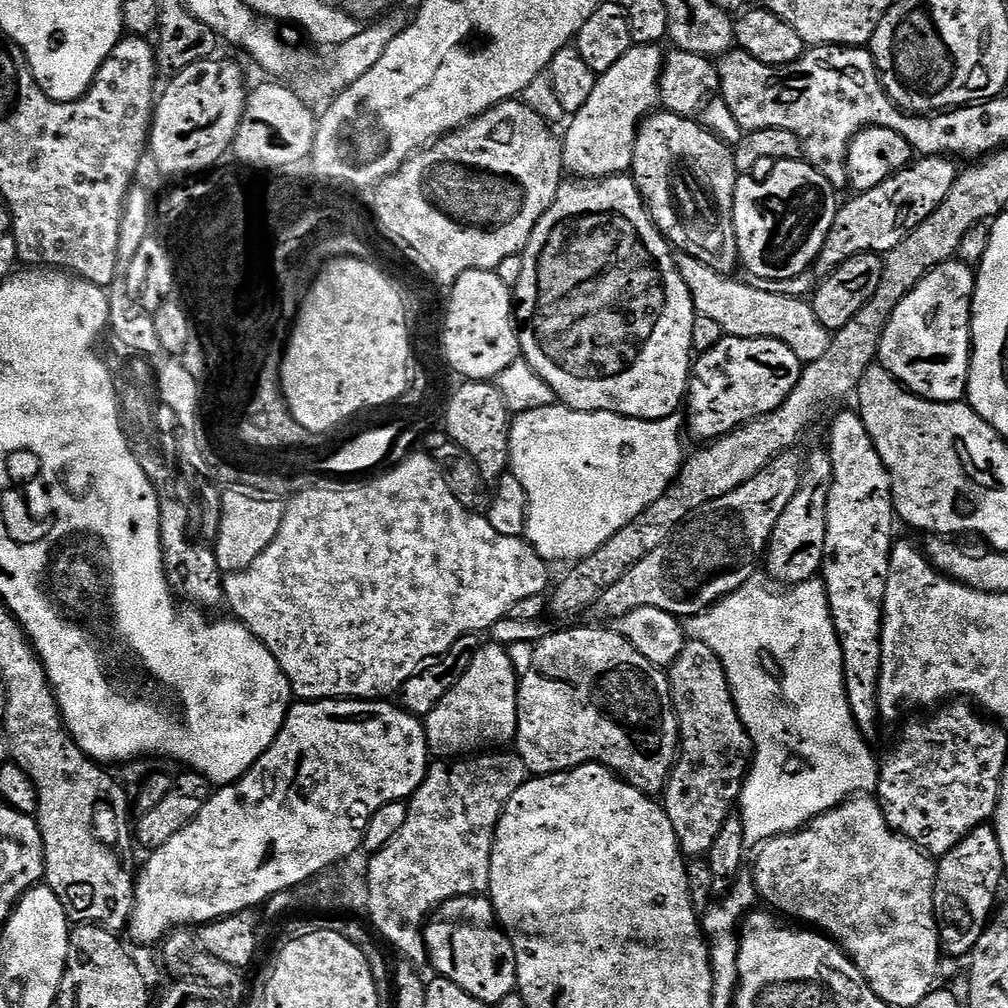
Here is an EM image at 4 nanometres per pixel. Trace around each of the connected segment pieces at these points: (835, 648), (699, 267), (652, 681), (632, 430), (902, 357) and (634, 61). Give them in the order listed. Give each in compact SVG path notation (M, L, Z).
M757 574L751 580L747 580L738 590L734 590L728 596L721 596L713 608L708 608L697 616L687 617L683 621L684 634L688 640L697 640L710 650L722 662L724 672L728 675L728 685L732 687L732 697L736 703L738 714L742 718L744 728L752 739L754 759L748 770L748 779L744 782L744 788L740 792L738 801L738 815L744 827L744 842L748 846L759 846L775 836L785 836L791 832L798 832L805 828L814 818L834 810L845 800L861 794L872 794L880 787L881 765L876 764L876 756L868 749L869 741L861 736L850 710L850 702L846 698L844 689L844 671L842 670L842 650L838 642L838 634L834 630L834 622L828 605L828 595L824 589L823 579L807 580L801 584L791 586L777 586L771 579Z
M685 252L676 256L676 269L678 274L682 274L682 282L686 282L686 290L690 290L697 316L705 316L718 322L725 336L777 340L790 346L790 350L798 354L801 365L814 362L822 358L822 354L826 354L832 336L829 329L818 322L807 299L796 294L783 296L780 292L767 292L764 289L767 287L732 280L736 278L706 266L706 262L698 262L698 258L690 258L690 254Z
M600 626L604 628L568 628L565 632L556 632L556 630L549 631L548 636L539 641L535 645L533 661L531 663L530 670L527 670L525 674L521 675L518 680L518 687L516 689L516 697L518 698L518 722L516 723L516 738L514 741L515 751L522 758L522 762L526 762L529 773L532 776L549 776L555 772L565 772L571 768L577 768L583 764L603 764L606 768L611 768L613 772L617 773L621 780L627 780L629 784L638 789L639 792L646 792L649 796L656 798L663 793L664 789L668 786L668 779L672 777L672 768L676 764L676 757L678 755L678 749L680 747L680 727L678 726L678 718L676 717L676 711L672 705L672 691L668 685L668 673L663 668L655 668L650 661L646 658L642 658L642 654L638 654L634 650L634 646L630 646L630 642L626 642L626 638L622 638L618 633L608 626Z
M559 402L550 406L542 406L538 410L515 413L508 430L508 464L510 465L510 475L518 478L518 482L522 482L528 495L528 521L524 531L532 549L545 562L553 562L552 560L575 562L594 554L594 550L598 550L598 546L610 542L610 538L614 538L614 534L618 534L618 530L622 530L622 526L634 522L634 518L638 518L638 514L642 514L642 510L646 510L654 502L658 502L658 498L674 483L680 468L686 461L683 439L685 440L685 437L682 435L682 420L679 415L667 416L661 420L635 420L613 412L575 412L567 404Z
M955 258L938 265L902 302L888 319L880 343L879 363L909 392L923 400L954 404L965 399L968 367L972 361L972 299L976 272Z
M638 44L629 52L622 54L610 70L599 73L594 91L590 93L586 106L571 113L568 129L562 132L564 146L564 167L573 177L588 180L603 180L606 176L619 176L632 167L636 135L640 132L645 116L660 104L660 72L664 68L665 49L660 44Z

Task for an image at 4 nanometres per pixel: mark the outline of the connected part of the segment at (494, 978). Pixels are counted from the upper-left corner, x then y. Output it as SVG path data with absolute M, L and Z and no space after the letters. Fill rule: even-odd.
M487 895L459 896L453 900L447 900L427 921L423 933L431 967L436 967L435 971L439 975L445 976L450 982L462 986L462 990L466 990L466 994L470 994L490 1006L498 1006L502 1002L502 998L511 996L517 991L516 952L512 948L512 942L509 940L507 932L500 927L496 912L492 908L492 902Z

